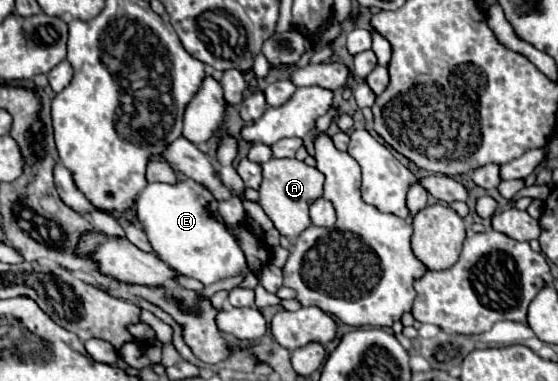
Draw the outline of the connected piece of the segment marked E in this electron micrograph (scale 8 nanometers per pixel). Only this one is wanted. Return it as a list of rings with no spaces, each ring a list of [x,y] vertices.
[[[179,179],[175,185],[147,185],[137,199],[137,219],[155,253],[175,271],[193,277],[203,285],[241,275],[247,267],[245,253],[217,213],[215,197],[193,179]]]

